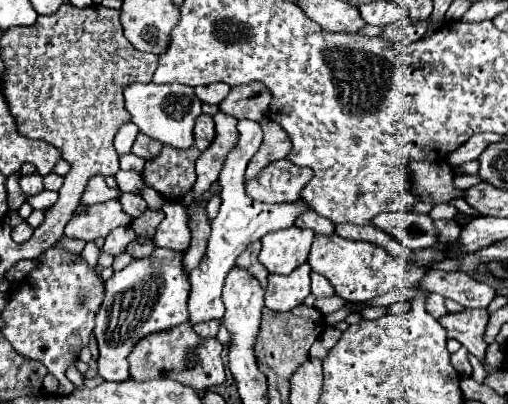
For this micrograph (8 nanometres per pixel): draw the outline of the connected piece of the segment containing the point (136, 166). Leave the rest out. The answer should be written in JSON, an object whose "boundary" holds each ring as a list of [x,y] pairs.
{"boundary":[[[126,153],[126,155],[122,155],[122,157],[120,157],[120,167],[122,167],[122,169],[134,169],[134,171],[142,173],[144,163],[146,163],[144,159],[140,159],[140,157],[132,155],[132,153]]]}

